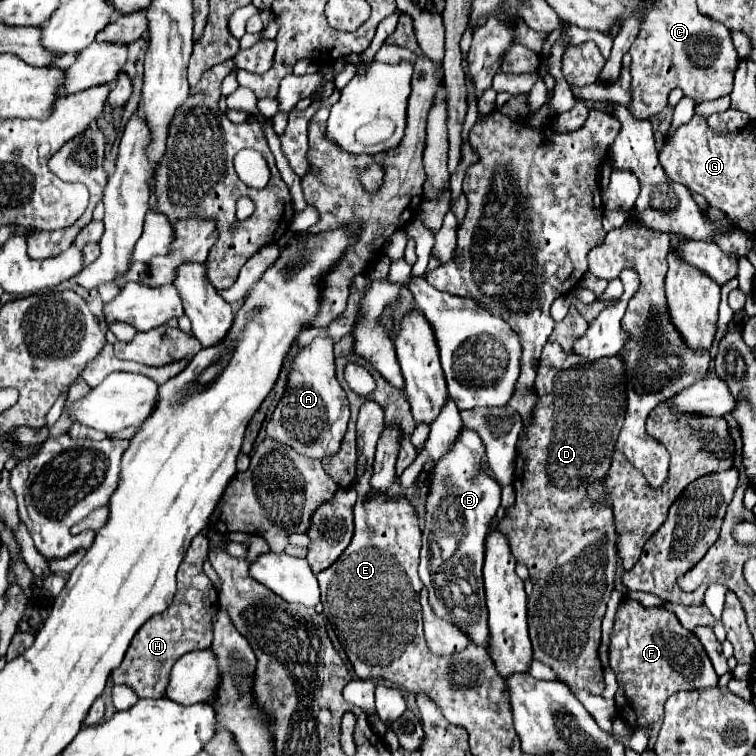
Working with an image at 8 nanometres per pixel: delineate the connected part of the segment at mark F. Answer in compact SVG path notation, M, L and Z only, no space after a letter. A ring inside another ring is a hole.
M624 597L616 613L616 625L610 641L610 665L618 677L616 705L634 729L652 727L650 749L662 725L666 699L682 689L702 689L718 685L718 675L700 641L678 623L672 611L664 607L644 607L640 601Z

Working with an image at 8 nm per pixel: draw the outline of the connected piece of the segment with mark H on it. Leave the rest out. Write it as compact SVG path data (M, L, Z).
M208 528L200 531L184 555L178 571L178 591L172 605L166 611L150 617L138 629L138 635L134 635L134 643L130 643L122 665L112 671L114 683L126 683L136 691L138 697L164 695L170 681L170 667L178 661L178 657L188 651L206 649L212 643L212 621L218 613L218 591L202 571L202 563L208 557L208 532Z

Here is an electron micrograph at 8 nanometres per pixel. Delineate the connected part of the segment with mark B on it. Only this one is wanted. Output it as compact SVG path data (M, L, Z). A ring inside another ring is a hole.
M464 429L462 435L458 437L458 443L452 447L452 451L440 463L434 465L430 495L426 499L426 525L422 531L422 553L420 553L418 575L430 593L428 601L430 601L432 613L452 623L454 627L458 627L462 633L470 637L472 643L478 643L480 647L488 649L490 631L488 631L488 611L486 611L484 585L482 585L482 561L484 561L484 539L486 539L490 521L494 519L496 509L500 505L502 487L498 485L498 481L494 481L492 477L480 471L482 453L486 453L482 439L474 435L474 431Z

